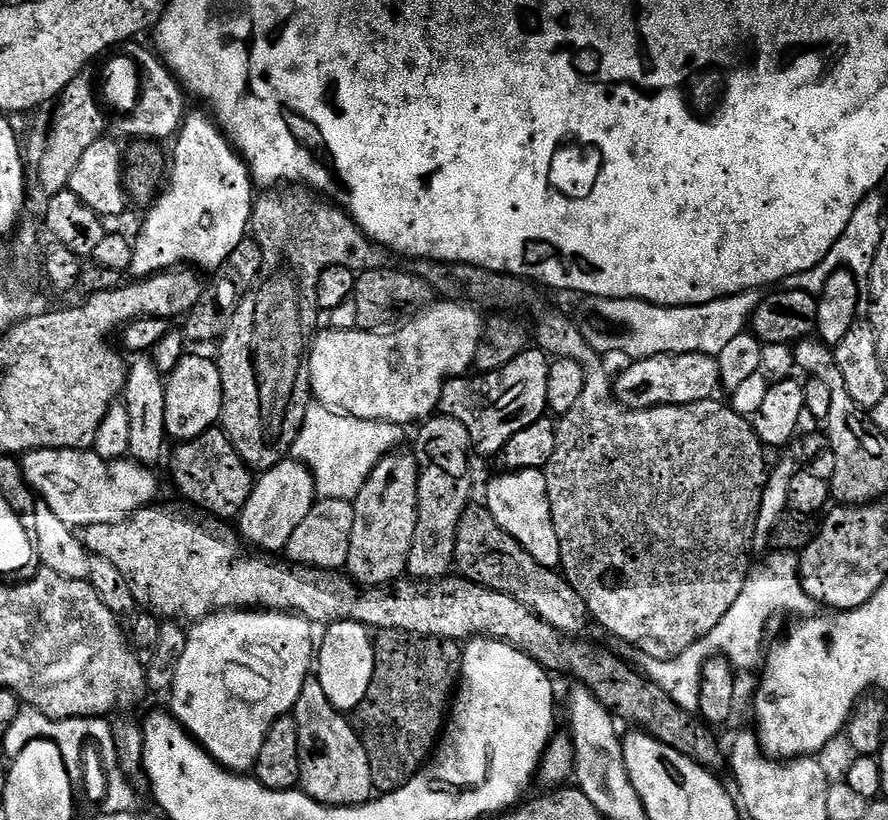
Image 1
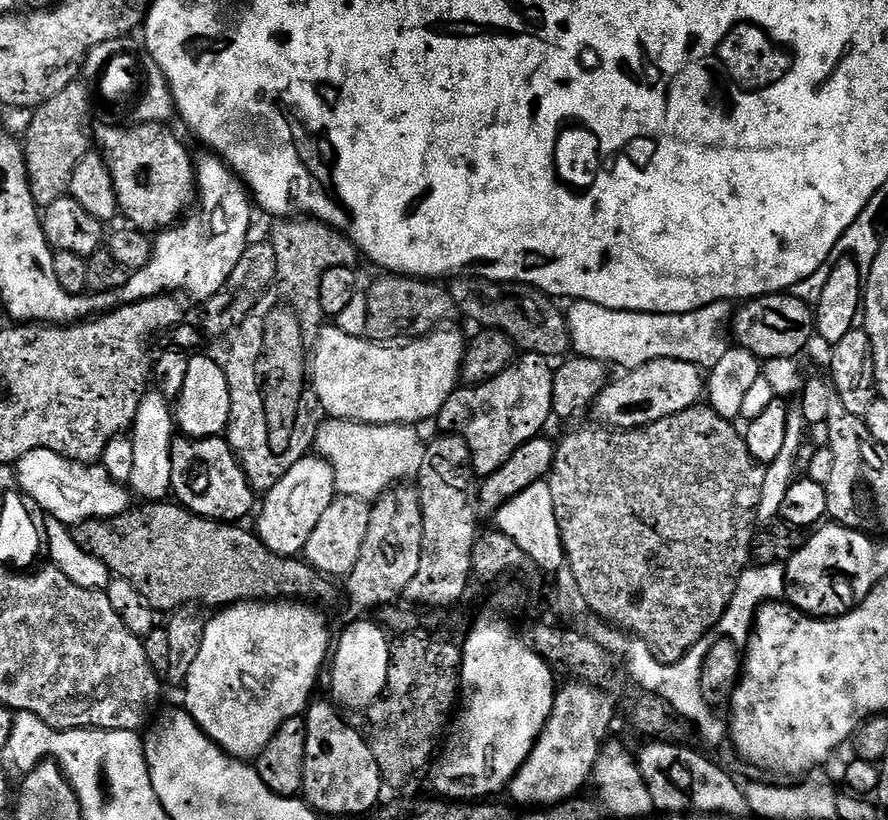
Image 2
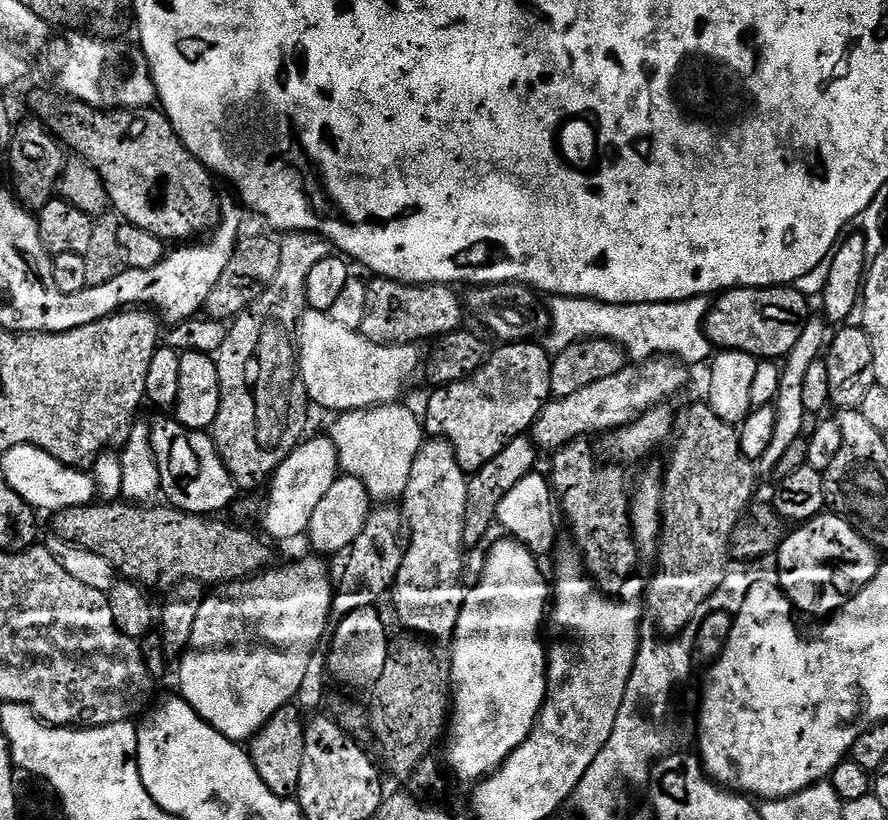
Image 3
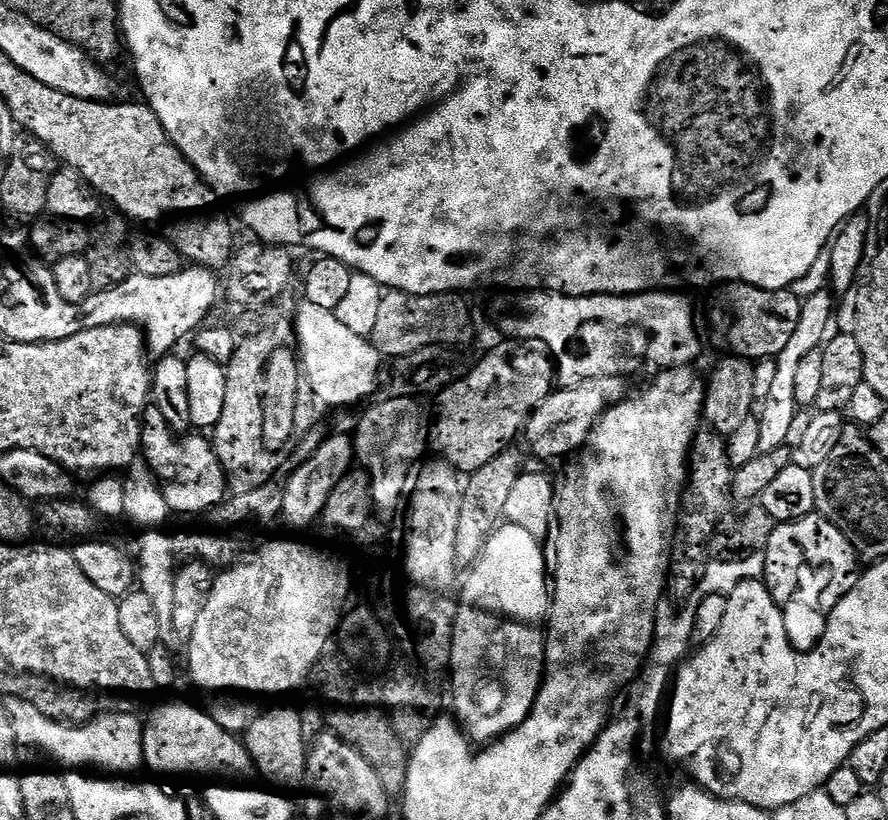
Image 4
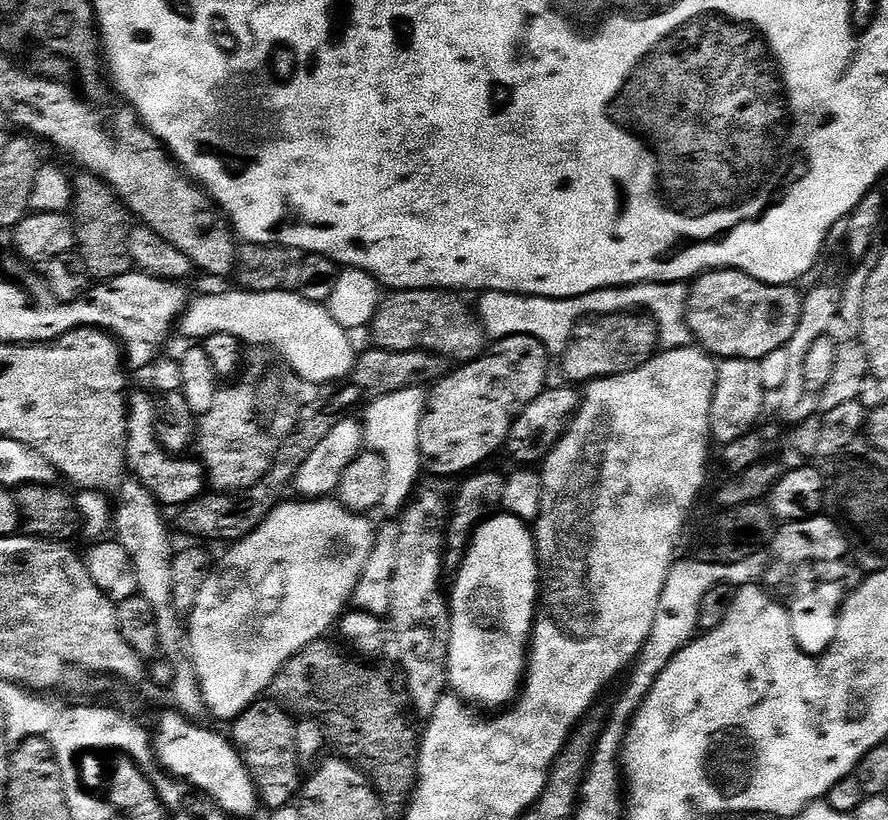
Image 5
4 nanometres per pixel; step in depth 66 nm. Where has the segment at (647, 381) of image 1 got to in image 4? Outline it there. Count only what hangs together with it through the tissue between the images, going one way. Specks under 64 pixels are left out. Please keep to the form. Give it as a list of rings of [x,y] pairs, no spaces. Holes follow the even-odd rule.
[[[625,377],[618,378],[590,378],[590,382],[582,382],[582,386],[560,388],[552,391],[524,424],[522,433],[523,447],[533,452],[540,460],[560,460],[575,453],[587,443],[588,434],[605,408],[611,408],[625,399]],[[576,448],[576,449],[575,449]]]

